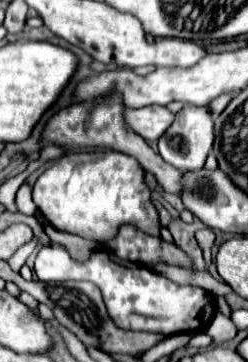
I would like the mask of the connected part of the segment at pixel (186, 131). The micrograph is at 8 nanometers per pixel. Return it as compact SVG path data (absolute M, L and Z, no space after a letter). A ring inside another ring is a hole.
M184 106L176 114L176 120L170 124L168 132L160 136L158 152L168 164L172 164L178 170L200 170L206 162L208 152L212 150L212 142L214 142L214 120L212 120L210 108L208 106Z

